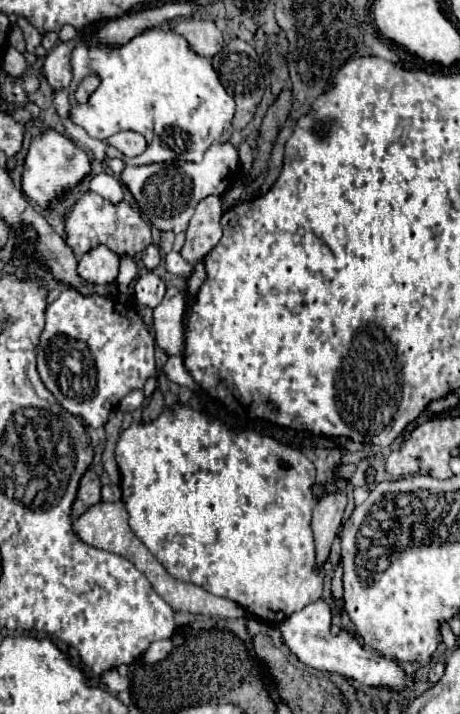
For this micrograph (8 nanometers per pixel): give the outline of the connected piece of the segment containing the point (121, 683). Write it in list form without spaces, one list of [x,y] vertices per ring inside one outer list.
[[[116,669],[104,673],[104,675],[102,675],[102,683],[104,683],[110,691],[114,691],[114,693],[128,689],[128,679],[126,679],[126,677],[120,677],[120,673],[118,673]]]

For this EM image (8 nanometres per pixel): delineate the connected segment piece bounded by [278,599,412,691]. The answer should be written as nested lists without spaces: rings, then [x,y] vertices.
[[[320,599],[316,603],[306,605],[298,613],[292,613],[286,621],[280,623],[280,633],[284,645],[308,667],[318,671],[334,671],[340,675],[346,675],[350,679],[356,679],[364,685],[376,685],[376,687],[390,687],[396,691],[404,691],[410,687],[412,679],[400,669],[400,665],[392,659],[382,657],[380,653],[368,651],[360,647],[356,639],[352,639],[348,633],[340,633],[338,637],[330,635],[330,623],[328,615],[332,615],[330,607]]]

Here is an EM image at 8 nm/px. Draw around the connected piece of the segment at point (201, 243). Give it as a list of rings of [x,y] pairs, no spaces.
[[[210,195],[204,197],[198,207],[196,213],[192,215],[188,229],[186,229],[186,243],[182,249],[182,257],[188,263],[198,263],[204,259],[204,255],[218,245],[220,237],[222,237],[222,227],[220,227],[220,217],[222,217],[222,205],[220,205],[220,197]]]

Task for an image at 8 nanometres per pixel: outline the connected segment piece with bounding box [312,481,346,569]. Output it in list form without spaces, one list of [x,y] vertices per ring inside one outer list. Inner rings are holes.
[[[340,481],[340,491],[334,495],[326,495],[314,507],[312,533],[314,533],[314,541],[316,541],[316,565],[314,565],[316,569],[320,569],[322,563],[328,559],[330,545],[336,539],[336,529],[342,523],[342,515],[344,515],[344,507],[346,507],[346,493],[342,487],[344,485]]]

